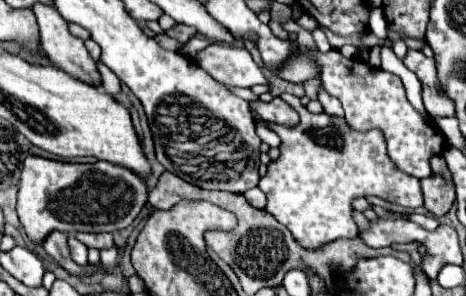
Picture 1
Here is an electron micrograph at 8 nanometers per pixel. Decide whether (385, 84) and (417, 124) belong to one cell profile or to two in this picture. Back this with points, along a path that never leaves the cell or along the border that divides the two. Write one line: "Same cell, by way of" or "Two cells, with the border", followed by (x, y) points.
Same cell, by way of (402, 101)

